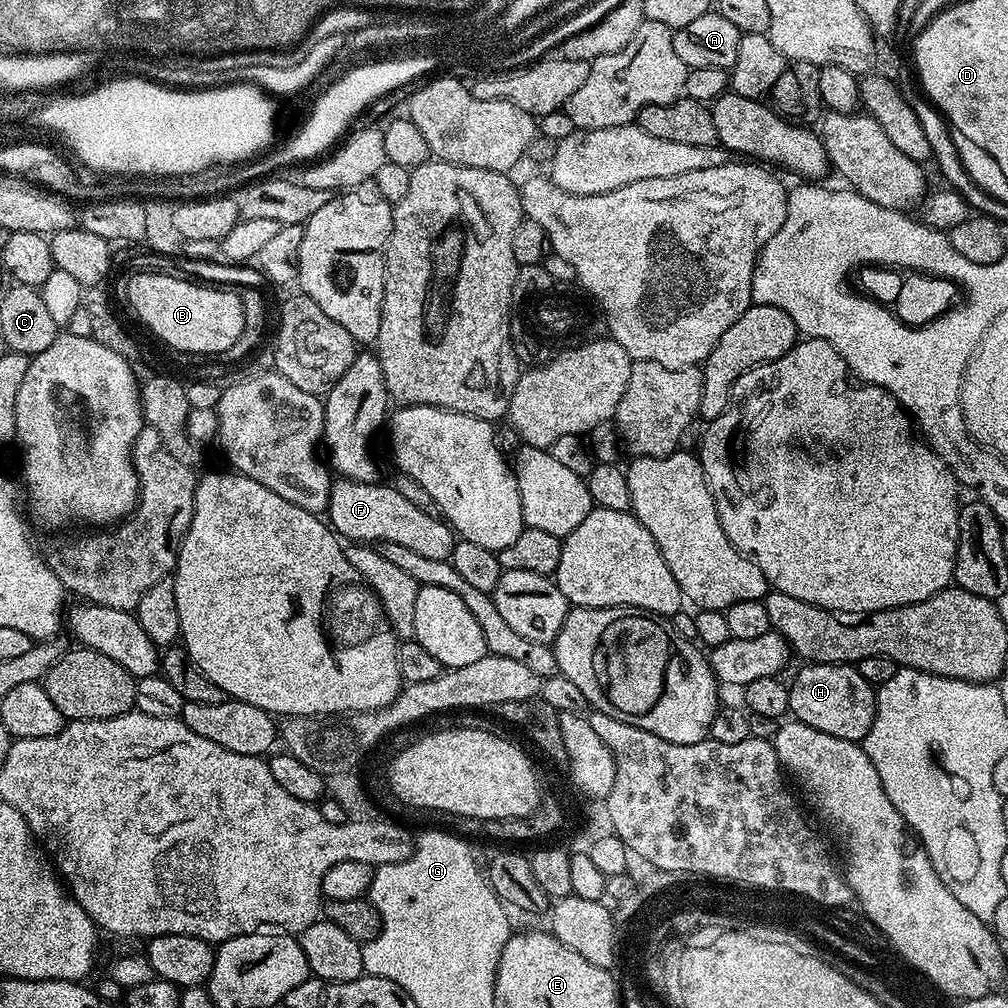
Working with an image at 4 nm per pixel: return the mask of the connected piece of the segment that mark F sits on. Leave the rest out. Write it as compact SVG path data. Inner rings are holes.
M343 478L333 479L326 520L337 537L345 541L396 542L398 546L406 546L406 550L422 554L422 558L448 560L457 542L451 527L443 519L430 518L430 514L417 510L411 502L402 498L402 494L398 494L391 483L367 484Z

